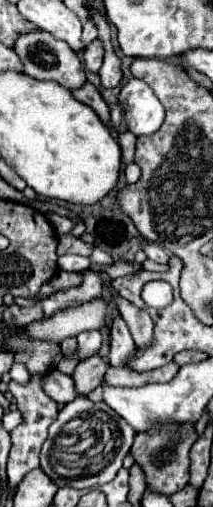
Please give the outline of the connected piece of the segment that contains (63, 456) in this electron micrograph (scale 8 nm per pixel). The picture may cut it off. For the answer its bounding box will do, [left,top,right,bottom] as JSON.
[41,396,135,488]

